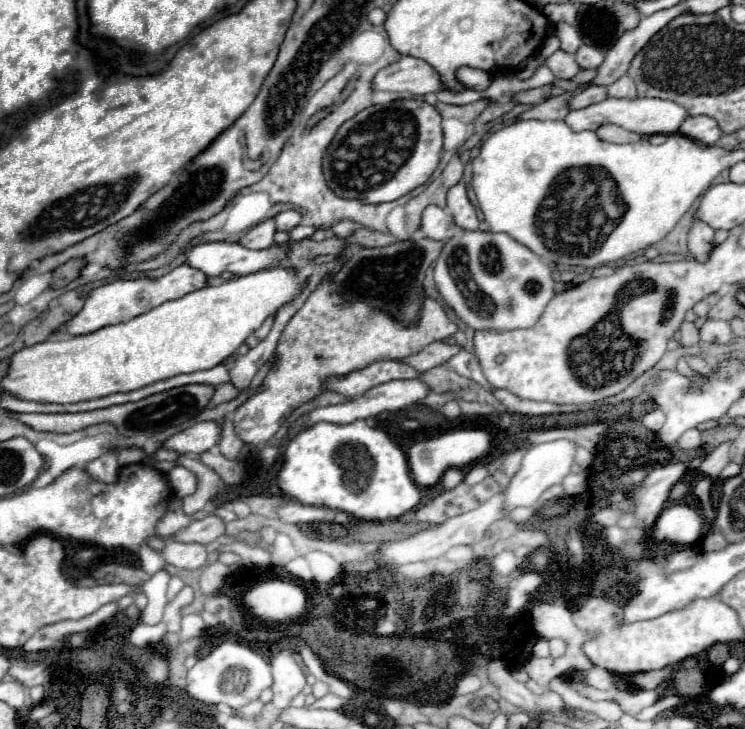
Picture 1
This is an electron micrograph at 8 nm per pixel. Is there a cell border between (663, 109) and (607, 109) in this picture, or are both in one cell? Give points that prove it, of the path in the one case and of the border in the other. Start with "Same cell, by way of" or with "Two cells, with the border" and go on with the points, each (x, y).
Same cell, by way of (626, 109)

